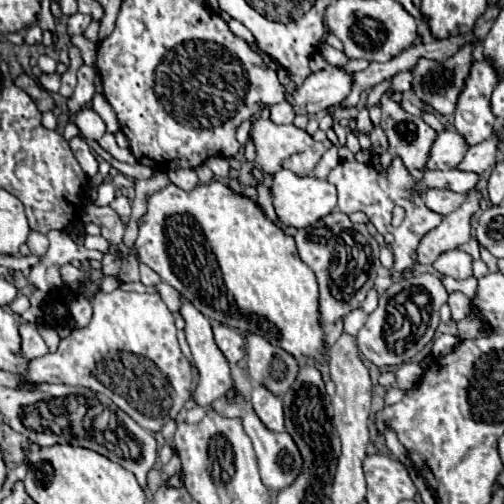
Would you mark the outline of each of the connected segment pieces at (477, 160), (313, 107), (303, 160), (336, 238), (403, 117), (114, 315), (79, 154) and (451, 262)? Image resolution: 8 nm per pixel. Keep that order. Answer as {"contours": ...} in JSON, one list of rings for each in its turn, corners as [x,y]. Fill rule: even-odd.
{"contours":[[[[490,136],[486,142],[482,142],[478,146],[470,146],[468,152],[466,152],[466,156],[464,156],[464,160],[456,166],[462,172],[474,172],[474,174],[479,174],[480,176],[480,181],[475,188],[483,197],[480,203],[481,211],[472,216],[472,236],[475,235],[478,218],[484,210],[491,206],[488,199],[487,180],[492,172],[492,168],[496,164],[496,158],[498,158],[498,138]]],[[[328,66],[326,70],[320,70],[320,72],[310,74],[306,78],[306,82],[296,88],[296,92],[292,94],[292,106],[294,106],[294,110],[298,114],[318,114],[320,110],[326,110],[330,106],[336,106],[344,98],[348,98],[350,96],[350,90],[352,90],[352,84],[354,84],[354,76],[350,72],[346,72],[340,66]]],[[[258,118],[252,124],[250,138],[256,146],[254,162],[266,174],[276,174],[280,168],[292,168],[298,176],[308,176],[312,172],[312,168],[318,164],[320,156],[326,152],[326,144],[314,142],[312,136],[306,134],[306,130],[300,130],[294,124],[280,126],[280,124],[274,124],[272,120],[262,120],[262,118]]],[[[332,212],[316,224],[302,228],[294,236],[298,254],[304,264],[312,268],[320,286],[320,324],[334,324],[356,310],[368,290],[372,290],[376,272],[380,268],[378,242],[368,234],[364,224],[354,224],[342,212]]],[[[382,96],[380,104],[382,104],[380,128],[388,136],[390,154],[402,158],[406,168],[422,170],[430,146],[438,134],[422,120],[422,116],[408,114],[400,106],[400,102]]],[[[120,288],[110,294],[100,290],[92,300],[92,306],[94,306],[94,316],[90,326],[82,330],[72,330],[72,334],[60,342],[54,354],[46,354],[30,360],[26,364],[26,370],[18,374],[18,380],[24,384],[62,382],[70,386],[84,386],[90,388],[92,392],[102,392],[144,430],[160,432],[164,422],[176,418],[176,414],[192,394],[190,362],[180,350],[178,336],[176,336],[178,330],[172,312],[166,308],[166,304],[158,294],[124,292]]],[[[76,136],[76,138],[70,140],[70,148],[72,148],[72,154],[76,156],[78,164],[80,164],[82,170],[86,172],[86,176],[88,176],[88,178],[94,178],[94,176],[98,174],[98,160],[96,160],[94,152],[90,150],[90,146]]],[[[448,250],[440,254],[434,262],[434,268],[442,276],[452,276],[452,278],[468,278],[472,276],[472,256],[462,250]]]]}

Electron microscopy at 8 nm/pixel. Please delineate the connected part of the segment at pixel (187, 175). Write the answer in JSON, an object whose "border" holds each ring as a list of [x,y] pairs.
{"border":[[[188,168],[188,170],[170,170],[168,178],[170,178],[170,182],[174,182],[182,190],[192,190],[200,182],[192,168]]]}

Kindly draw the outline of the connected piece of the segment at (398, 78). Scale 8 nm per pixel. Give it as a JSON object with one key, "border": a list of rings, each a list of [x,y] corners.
{"border":[[[400,72],[392,78],[394,92],[408,92],[410,90],[410,72]]]}

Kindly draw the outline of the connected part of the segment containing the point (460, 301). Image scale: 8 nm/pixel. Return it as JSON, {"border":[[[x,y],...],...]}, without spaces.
{"border":[[[449,297],[447,304],[451,310],[451,319],[454,322],[464,320],[471,312],[471,300],[467,297]]]}

